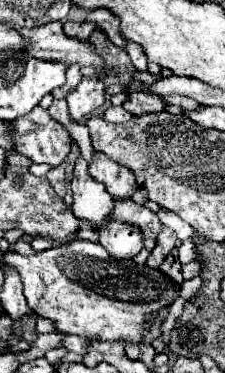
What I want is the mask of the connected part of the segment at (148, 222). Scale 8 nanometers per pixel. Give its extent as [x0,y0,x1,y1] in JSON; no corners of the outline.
[106,197,162,251]

